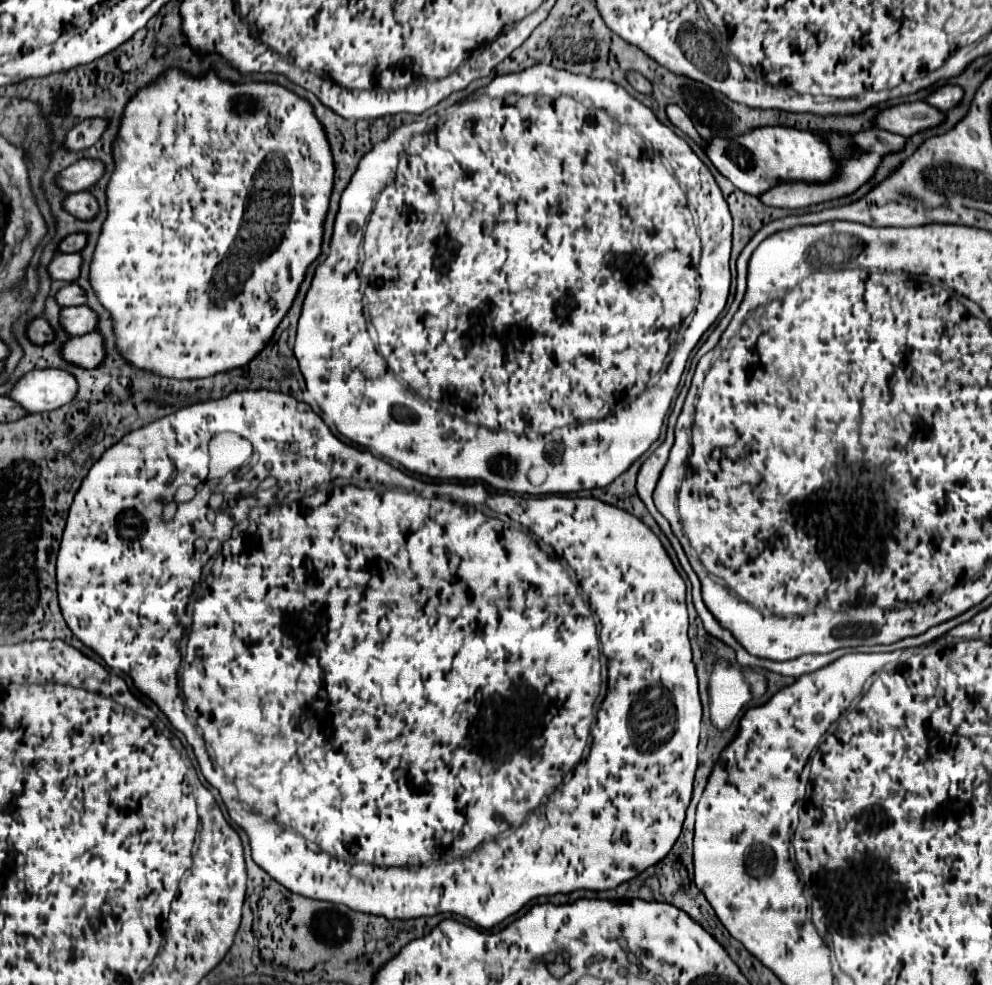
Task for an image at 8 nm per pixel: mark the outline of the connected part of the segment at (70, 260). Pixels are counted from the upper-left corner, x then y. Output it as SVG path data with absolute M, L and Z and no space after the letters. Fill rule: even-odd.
M58 254L48 266L48 274L52 280L72 282L80 274L80 264L82 264L80 254Z

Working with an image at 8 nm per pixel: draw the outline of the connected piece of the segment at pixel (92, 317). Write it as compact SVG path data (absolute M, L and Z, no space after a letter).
M74 306L60 310L60 326L70 336L82 336L96 328L96 314L88 306Z

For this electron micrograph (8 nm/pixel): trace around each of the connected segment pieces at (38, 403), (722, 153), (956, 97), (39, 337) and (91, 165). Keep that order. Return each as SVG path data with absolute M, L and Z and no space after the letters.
M32 370L24 374L8 392L10 398L20 402L28 414L50 412L68 404L78 390L72 374L62 370Z
M760 126L736 138L712 138L706 144L706 154L716 170L742 192L760 196L768 188L784 180L826 182L834 176L834 160L820 136L786 126Z
M946 84L946 86L940 86L938 90L934 90L928 98L926 98L926 104L938 108L940 112L946 112L950 108L954 108L960 100L962 100L964 92L960 86L956 84Z
M34 318L26 326L26 336L30 338L32 344L46 344L54 338L54 332L44 318Z
M78 160L76 164L58 172L58 176L56 176L58 182L56 184L64 192L88 190L92 184L98 182L102 172L104 172L104 166L100 162L96 162L96 160Z

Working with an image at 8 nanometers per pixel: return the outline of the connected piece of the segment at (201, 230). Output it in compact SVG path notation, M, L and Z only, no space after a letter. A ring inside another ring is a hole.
M172 70L172 74L160 74L148 86L142 86L142 90L132 96L132 102L124 106L117 140L113 144L113 156L114 172L106 188L108 216L102 224L102 232L92 254L90 286L98 302L110 312L116 352L130 366L172 380L200 380L246 366L270 344L276 328L300 290L300 282L304 282L308 266L322 254L324 218L328 214L334 186L334 162L332 150L328 148L328 138L324 136L324 126L320 126L320 120L312 112L312 104L274 82L234 84L232 80L218 78L216 70L208 70L202 78L188 78L188 74L180 74L180 70ZM236 96L252 96L252 100L260 102L258 112L236 114L232 110L232 98Z

